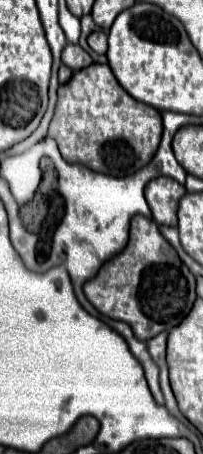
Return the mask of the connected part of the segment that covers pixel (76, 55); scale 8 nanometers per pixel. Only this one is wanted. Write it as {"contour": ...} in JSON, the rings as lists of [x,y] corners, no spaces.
{"contour":[[[68,43],[62,51],[62,63],[68,65],[72,71],[78,71],[78,69],[84,69],[84,67],[92,65],[92,57],[80,45]]]}

